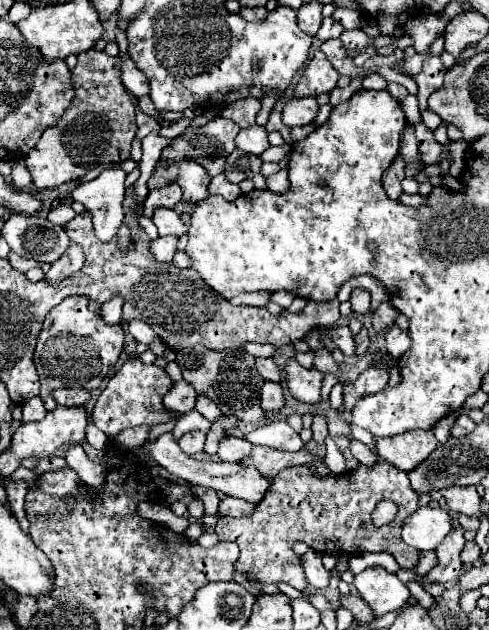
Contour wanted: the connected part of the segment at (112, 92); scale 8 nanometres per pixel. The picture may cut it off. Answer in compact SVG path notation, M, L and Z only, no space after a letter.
M97 49L83 51L77 55L77 59L75 69L71 71L75 85L75 99L71 107L53 127L45 129L35 149L25 157L25 165L39 189L51 189L81 179L87 171L99 165L129 159L137 125L133 99L121 81L121 59Z

